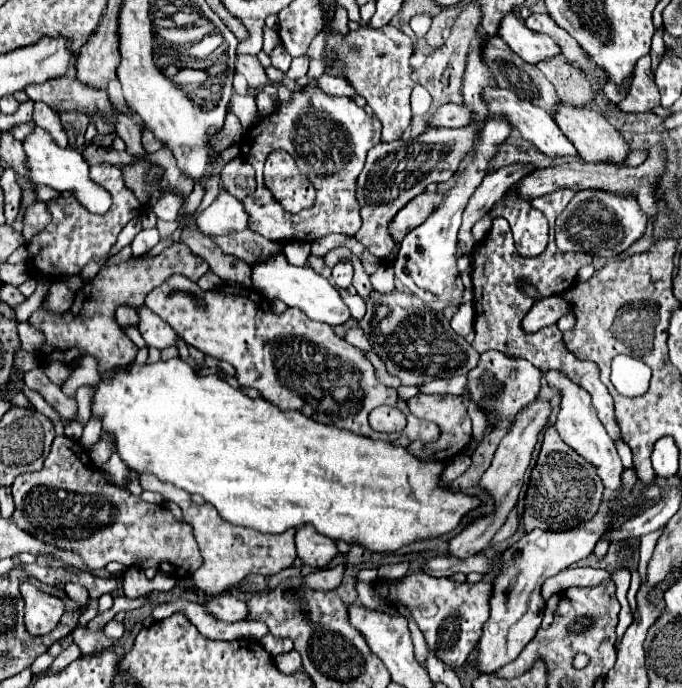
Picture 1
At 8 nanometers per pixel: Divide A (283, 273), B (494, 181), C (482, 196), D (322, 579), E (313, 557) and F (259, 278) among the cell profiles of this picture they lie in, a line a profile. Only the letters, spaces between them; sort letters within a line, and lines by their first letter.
A F
B C
D
E

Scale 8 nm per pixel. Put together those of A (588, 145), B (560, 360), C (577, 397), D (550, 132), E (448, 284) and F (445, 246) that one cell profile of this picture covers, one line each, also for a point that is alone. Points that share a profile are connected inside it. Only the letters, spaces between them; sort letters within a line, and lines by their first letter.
A
B
C
D
E F

